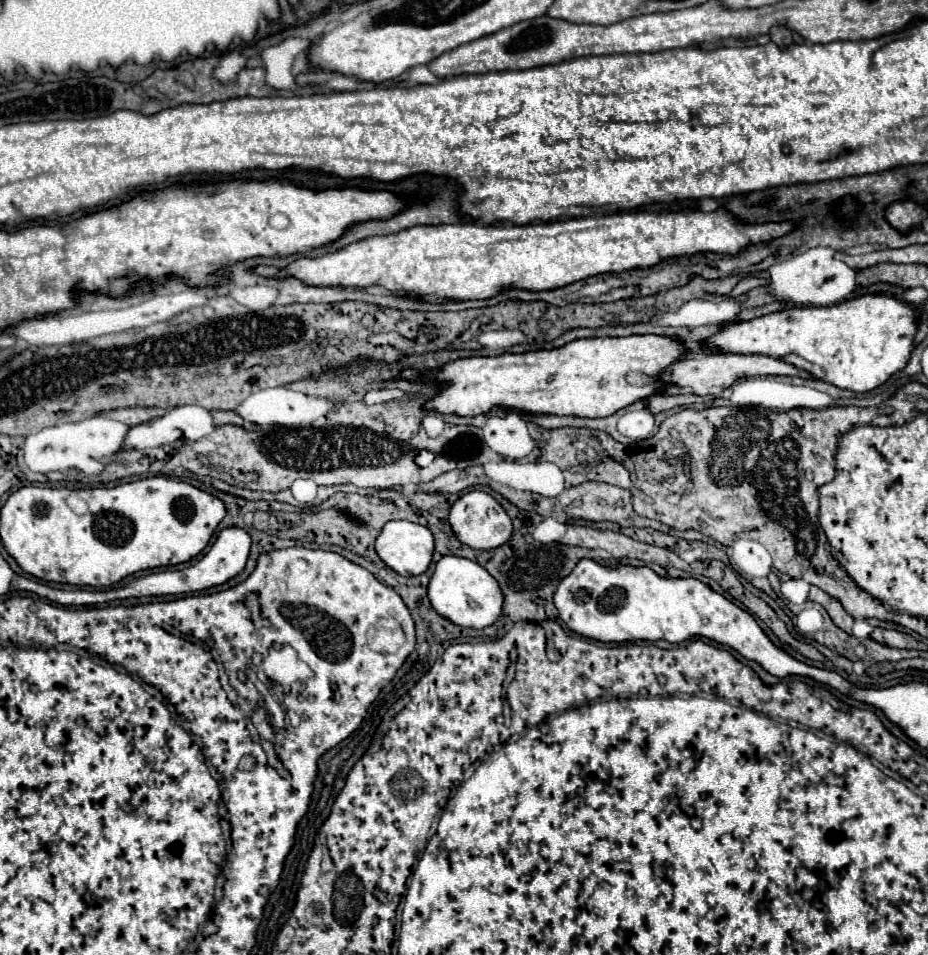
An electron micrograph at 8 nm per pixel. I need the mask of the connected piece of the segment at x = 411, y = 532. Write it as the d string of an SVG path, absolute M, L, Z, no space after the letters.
M409 520L387 522L377 536L375 550L379 558L401 576L417 576L427 572L433 560L433 534Z

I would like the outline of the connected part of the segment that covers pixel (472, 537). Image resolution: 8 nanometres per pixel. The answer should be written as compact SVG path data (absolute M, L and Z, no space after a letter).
M471 490L469 494L461 496L449 510L449 522L457 540L477 550L491 550L491 548L503 546L513 534L511 518L503 510L503 506L483 490Z

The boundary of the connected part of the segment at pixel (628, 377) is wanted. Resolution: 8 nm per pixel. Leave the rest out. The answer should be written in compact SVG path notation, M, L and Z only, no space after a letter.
M633 334L633 336L625 336L625 338L583 338L583 340L573 340L561 348L553 348L553 350L535 350L535 352L525 352L525 354L499 354L499 356L477 356L477 358L461 358L455 360L453 364L447 364L443 370L439 370L437 374L433 374L439 382L445 382L447 388L443 388L433 400L429 400L425 404L425 408L429 410L437 410L441 414L457 414L457 416L477 416L477 414L485 414L489 412L493 406L501 406L501 408L513 408L513 410L523 410L523 412L531 412L531 414L557 414L557 416L587 416L587 418L603 418L603 416L611 416L617 410L637 402L637 400L645 400L649 396L655 396L663 390L667 390L671 384L661 380L661 374L675 362L679 362L683 356L687 354L687 348L681 340L677 338L669 338L669 336L657 336L657 334Z

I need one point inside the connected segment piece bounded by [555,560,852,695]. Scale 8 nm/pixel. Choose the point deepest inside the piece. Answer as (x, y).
(621, 603)

